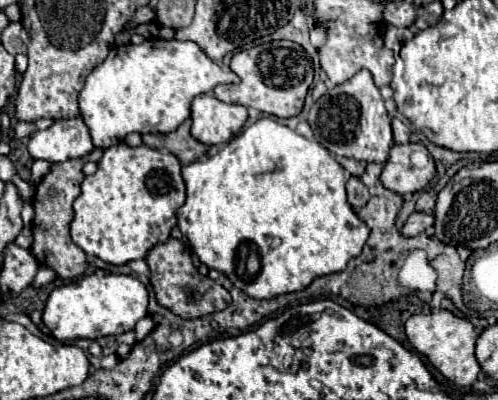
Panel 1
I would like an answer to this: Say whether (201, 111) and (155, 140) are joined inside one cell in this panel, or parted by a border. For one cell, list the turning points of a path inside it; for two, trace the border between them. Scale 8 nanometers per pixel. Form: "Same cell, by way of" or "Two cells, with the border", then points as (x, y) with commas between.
Two cells, with the border (190, 118), (190, 134), (196, 140), (198, 140), (198, 142), (202, 142), (202, 144), (207, 144), (209, 147)

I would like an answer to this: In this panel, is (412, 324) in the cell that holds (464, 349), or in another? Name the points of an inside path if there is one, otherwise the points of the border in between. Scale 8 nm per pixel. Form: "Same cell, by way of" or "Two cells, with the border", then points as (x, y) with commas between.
Same cell, by way of (460, 357)

